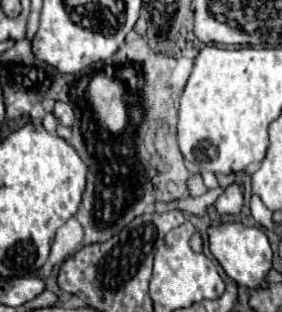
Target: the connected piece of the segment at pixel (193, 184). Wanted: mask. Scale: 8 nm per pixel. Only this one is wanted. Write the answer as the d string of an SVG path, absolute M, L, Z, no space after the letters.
M192 173L190 179L186 181L186 185L188 185L190 197L198 197L198 195L204 195L204 193L208 191L206 185L204 185L204 181L202 181L202 175L200 175L200 173Z

